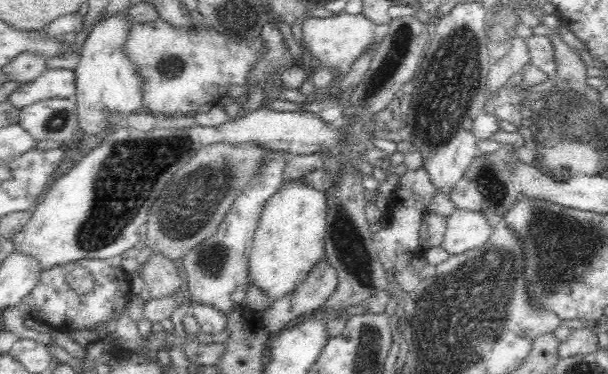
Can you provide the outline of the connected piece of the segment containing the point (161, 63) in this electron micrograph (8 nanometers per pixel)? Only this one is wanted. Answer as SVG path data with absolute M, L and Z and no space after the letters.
M159 18L157 21L148 21L145 23L133 24L130 27L128 38L126 44L124 45L124 50L126 54L130 57L133 64L137 64L139 69L141 69L141 78L145 80L145 89L141 89L141 96L143 96L144 110L154 114L155 116L164 114L164 115L193 115L199 111L199 107L205 105L207 102L216 102L218 98L222 95L228 93L229 89L235 85L246 85L248 83L248 74L250 69L254 67L254 64L259 59L259 53L263 53L263 42L261 42L261 37L254 39L253 41L245 40L244 42L234 42L232 39L229 39L226 35L221 35L221 32L218 32L216 28L211 26L203 26L202 28L175 28L171 24L163 21Z

